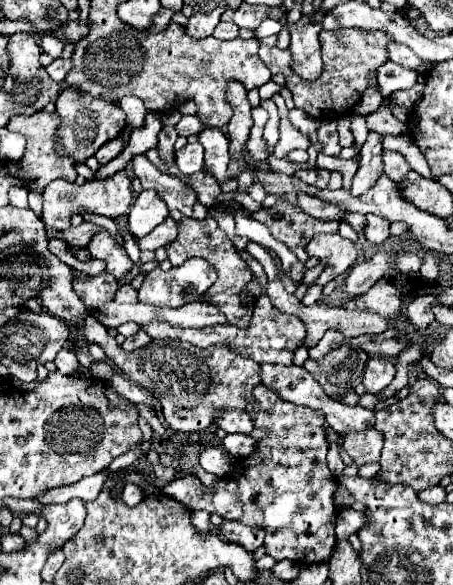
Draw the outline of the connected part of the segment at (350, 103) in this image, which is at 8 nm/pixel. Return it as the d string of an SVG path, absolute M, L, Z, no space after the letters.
M346 28L346 30L322 30L319 34L322 58L324 58L324 70L318 80L302 80L290 66L292 62L292 52L290 48L282 50L278 46L260 46L260 60L270 68L272 74L284 74L286 76L286 86L292 92L296 108L304 110L312 118L320 116L344 116L348 110L352 110L358 102L362 92L368 86L370 74L374 74L386 60L386 46L392 42L392 36L384 32L370 32L370 30L360 30L360 28Z

